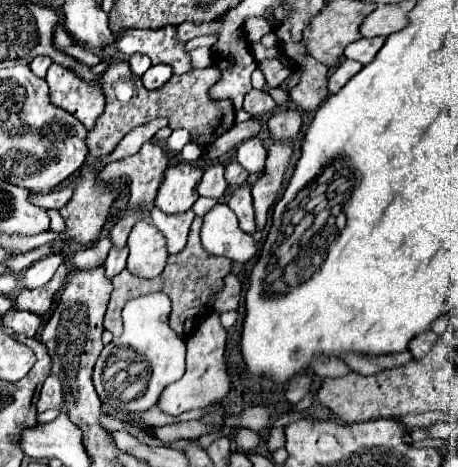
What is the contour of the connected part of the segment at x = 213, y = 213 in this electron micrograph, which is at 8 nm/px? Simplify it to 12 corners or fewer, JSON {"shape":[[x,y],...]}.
{"shape":[[226,204],[202,218],[204,250],[232,262],[256,254],[252,236],[238,228]]}

